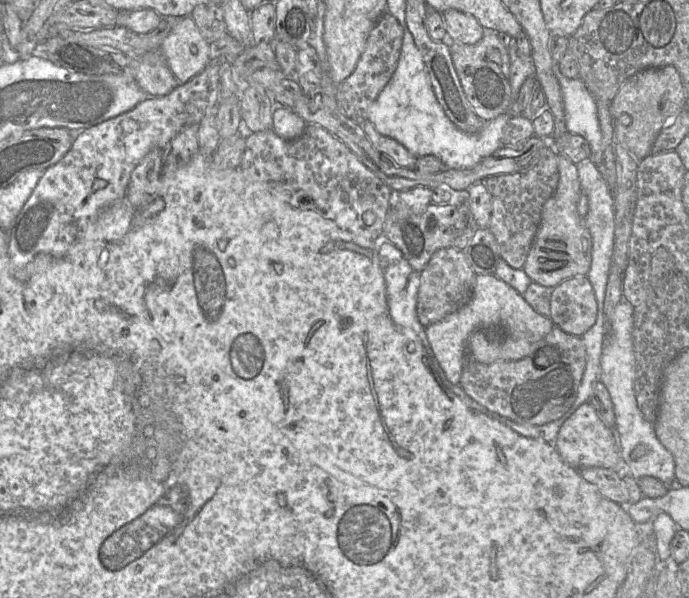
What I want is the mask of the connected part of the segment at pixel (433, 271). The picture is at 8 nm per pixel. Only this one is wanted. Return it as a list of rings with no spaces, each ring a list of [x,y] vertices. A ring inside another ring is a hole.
[[[452,247],[437,250],[419,274],[416,312],[419,322],[424,327],[458,311],[472,297],[476,274],[467,263],[463,250]]]

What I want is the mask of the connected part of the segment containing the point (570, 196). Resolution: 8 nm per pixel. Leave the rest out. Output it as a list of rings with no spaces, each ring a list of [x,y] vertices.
[[[558,155],[559,182],[555,193],[545,203],[540,224],[527,255],[523,270],[540,285],[554,288],[576,276],[586,276],[592,261],[592,237],[577,211],[582,195],[577,165]]]

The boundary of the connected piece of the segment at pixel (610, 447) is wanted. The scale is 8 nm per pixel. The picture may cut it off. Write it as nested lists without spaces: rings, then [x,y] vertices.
[[[589,403],[580,405],[559,429],[554,446],[561,458],[574,469],[607,468],[617,470],[622,465],[619,443],[614,430],[609,429]]]

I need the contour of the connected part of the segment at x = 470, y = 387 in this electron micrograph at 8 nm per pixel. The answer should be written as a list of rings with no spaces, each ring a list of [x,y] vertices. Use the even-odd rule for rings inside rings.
[[[554,325],[552,330],[537,343],[537,350],[520,360],[497,361],[484,364],[476,361],[468,352],[463,361],[463,370],[458,385],[473,401],[501,416],[519,424],[543,425],[562,417],[574,403],[586,366],[586,349],[579,336],[573,336]],[[552,346],[560,352],[560,360],[547,367],[535,365],[535,358],[541,348]]]

